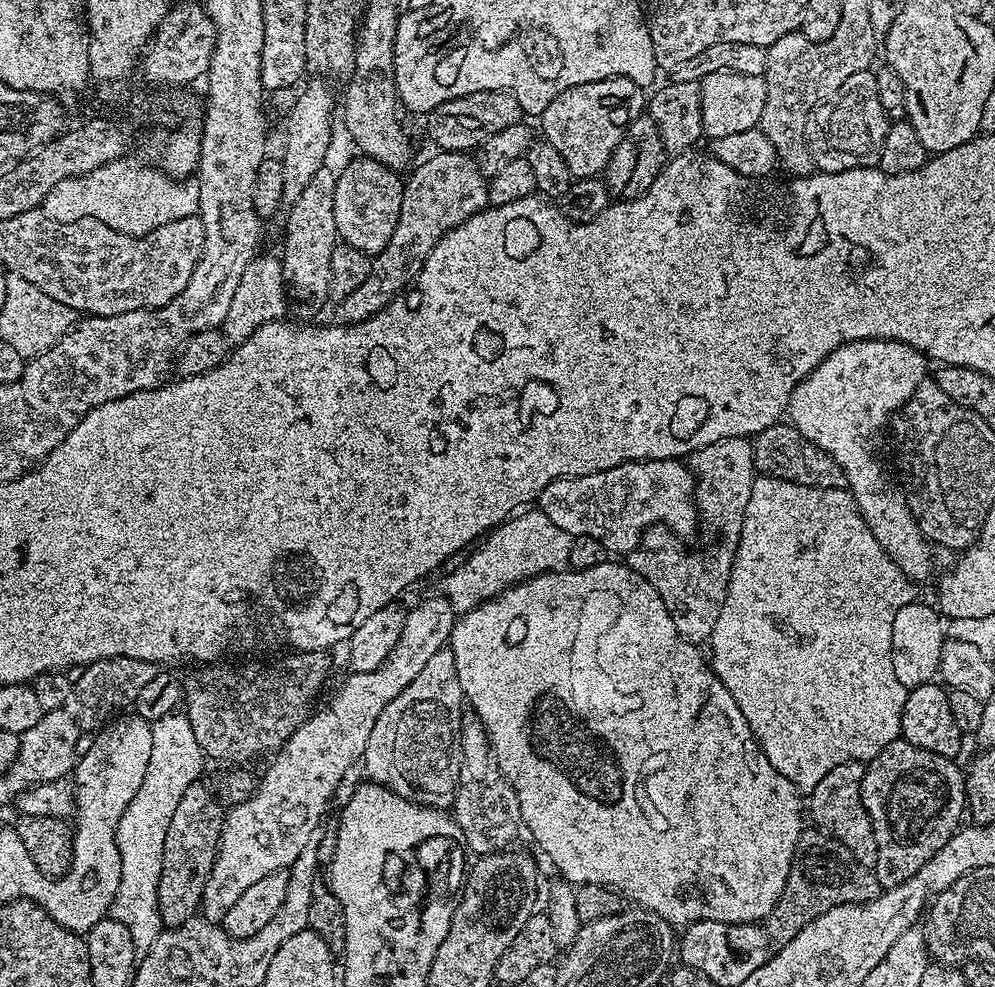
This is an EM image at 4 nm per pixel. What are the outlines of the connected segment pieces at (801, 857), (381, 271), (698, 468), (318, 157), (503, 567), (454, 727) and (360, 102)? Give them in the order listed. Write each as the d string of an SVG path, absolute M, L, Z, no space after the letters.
M805 827L796 843L792 869L786 878L780 901L766 921L769 941L776 946L790 942L790 938L794 938L802 926L826 914L826 910L843 904L865 904L868 900L878 898L881 891L875 871L861 864L850 850L846 850L846 846L842 846L842 842L819 827Z
M443 150L435 154L437 156L422 161L420 165L417 163L411 169L412 177L404 180L398 226L394 226L394 234L387 246L373 259L372 276L366 278L366 282L362 282L354 294L339 301L338 308L344 324L361 324L375 312L383 310L391 300L397 299L409 287L410 281L419 272L420 265L434 250L436 243L450 229L469 220L475 212L483 212L489 207L488 180L477 157L476 160L472 157L475 155Z
M731 436L705 448L696 449L690 457L690 467L694 477L694 503L698 509L699 519L702 521L702 528L704 524L706 531L716 532L717 538L721 540L720 545L712 544L708 552L704 553L687 552L683 542L680 541L683 539L674 538L671 531L664 530L661 531L664 532L661 536L649 535L641 547L627 553L626 556L628 567L650 581L654 590L658 590L662 602L666 602L666 606L672 611L674 626L678 626L678 634L682 634L682 638L697 646L703 645L703 640L705 643L711 637L714 622L718 622L718 614L722 610L724 591L728 589L728 575L732 569L732 560L736 556L736 548L740 545L746 502L750 502L752 483L756 481L758 475L752 445L751 439Z
M320 82L312 85L297 98L288 112L288 125L284 128L284 191L295 194L306 190L306 182L318 170L325 167L328 156L328 147L332 144L332 102L328 98Z
M524 510L513 515L504 521L499 528L494 528L487 533L484 545L477 552L472 552L468 557L461 559L456 568L447 573L449 575L444 580L443 595L448 597L453 610L457 614L463 614L476 608L480 604L485 604L488 600L493 600L508 588L513 588L515 584L520 584L523 580L528 580L532 576L541 576L547 572L562 572L568 568L568 559L572 549L573 536L566 534L562 526L554 526L550 518L539 510Z
M451 650L434 654L422 674L378 714L362 757L367 779L383 784L414 804L449 803L455 797L460 773L460 725L466 715L460 704L464 703L454 654Z
M352 72L345 88L348 89L344 92L344 124L353 142L364 151L361 153L367 159L382 162L387 168L407 169L413 163L412 144L396 113L398 97L394 72Z

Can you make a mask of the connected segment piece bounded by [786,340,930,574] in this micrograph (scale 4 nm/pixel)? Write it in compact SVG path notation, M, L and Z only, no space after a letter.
M853 340L850 344L843 344L810 373L801 384L796 385L788 403L787 419L797 428L805 438L816 445L821 452L827 454L838 467L844 471L848 479L847 491L861 515L868 521L877 540L890 557L907 573L924 572L928 568L929 541L920 533L920 523L916 521L903 491L895 492L888 485L876 456L872 453L872 439L880 432L884 423L891 421L899 412L902 405L914 394L916 387L925 383L930 367L923 352L904 344L900 340Z

